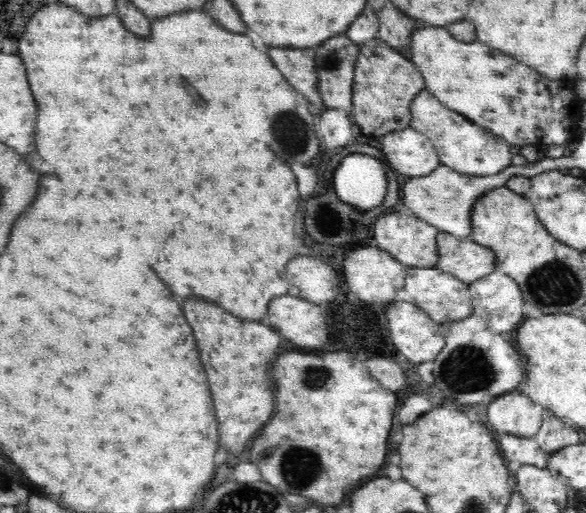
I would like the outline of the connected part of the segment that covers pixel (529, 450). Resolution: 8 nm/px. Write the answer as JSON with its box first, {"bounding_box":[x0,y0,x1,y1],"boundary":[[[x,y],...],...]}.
{"bounding_box":[496,433,547,473],"boundary":[[[502,433],[496,435],[496,441],[504,463],[510,472],[515,473],[515,470],[522,464],[546,468],[547,453],[538,447],[534,438]]]}

